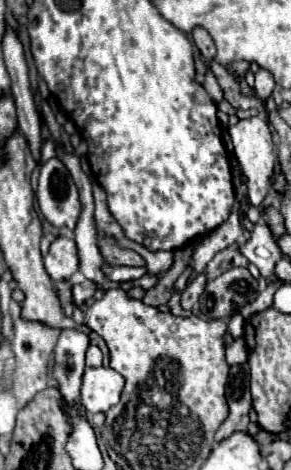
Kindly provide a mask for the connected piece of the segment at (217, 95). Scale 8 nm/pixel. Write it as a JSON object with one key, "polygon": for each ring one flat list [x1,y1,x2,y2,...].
{"polygon":[[195,53,195,67,198,73,202,73,205,75,205,81,203,83,203,87,209,94,210,98,215,102,218,103,223,99,223,92,217,82,216,77,214,74,203,64,200,54]]}

